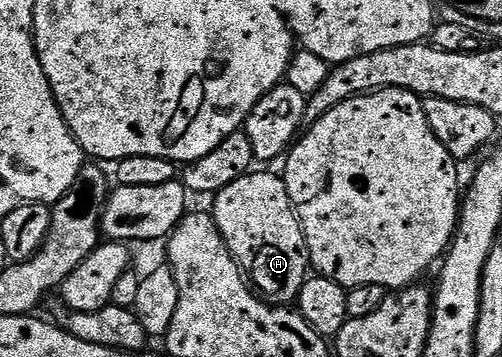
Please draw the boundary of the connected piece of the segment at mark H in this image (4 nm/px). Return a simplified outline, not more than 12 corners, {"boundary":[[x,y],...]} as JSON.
{"boundary":[[280,173],[212,199],[252,289],[285,304],[311,266]]}

